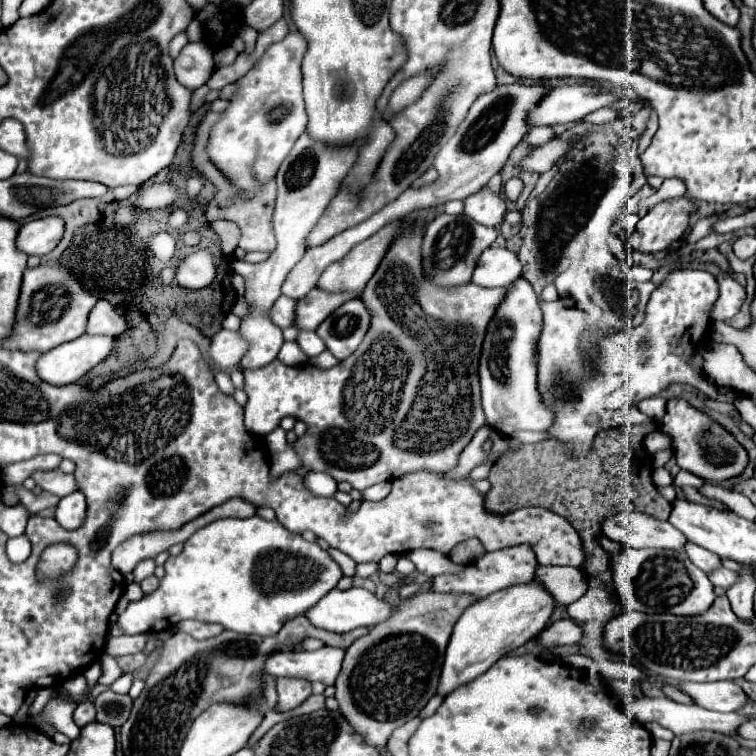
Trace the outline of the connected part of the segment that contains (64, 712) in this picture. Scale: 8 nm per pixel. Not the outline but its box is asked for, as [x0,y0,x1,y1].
[40,698,80,740]

